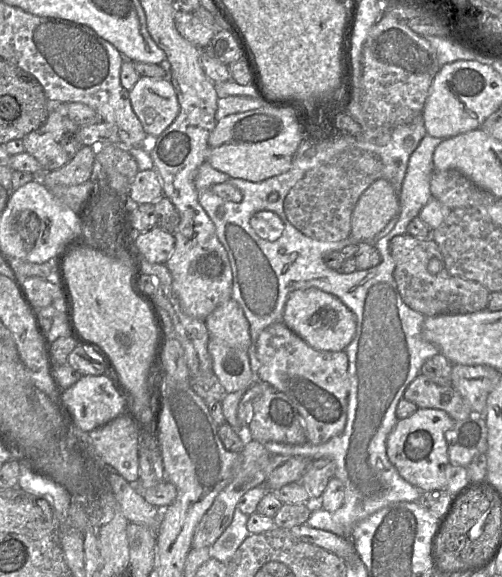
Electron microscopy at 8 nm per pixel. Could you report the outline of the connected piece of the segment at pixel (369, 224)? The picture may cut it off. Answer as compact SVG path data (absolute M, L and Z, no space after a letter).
M383 178L376 180L352 212L350 237L356 242L372 240L399 212L399 195L393 186Z

